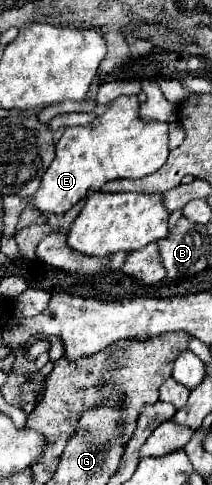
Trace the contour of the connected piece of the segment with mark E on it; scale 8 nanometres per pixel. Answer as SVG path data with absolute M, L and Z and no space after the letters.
M120 95L112 101L110 109L98 117L90 127L68 127L56 145L56 155L52 165L46 169L40 189L32 197L32 207L40 213L64 213L74 203L86 197L88 191L100 189L104 183L114 179L142 179L158 171L168 157L168 125L158 121L142 121L138 117L138 97Z

